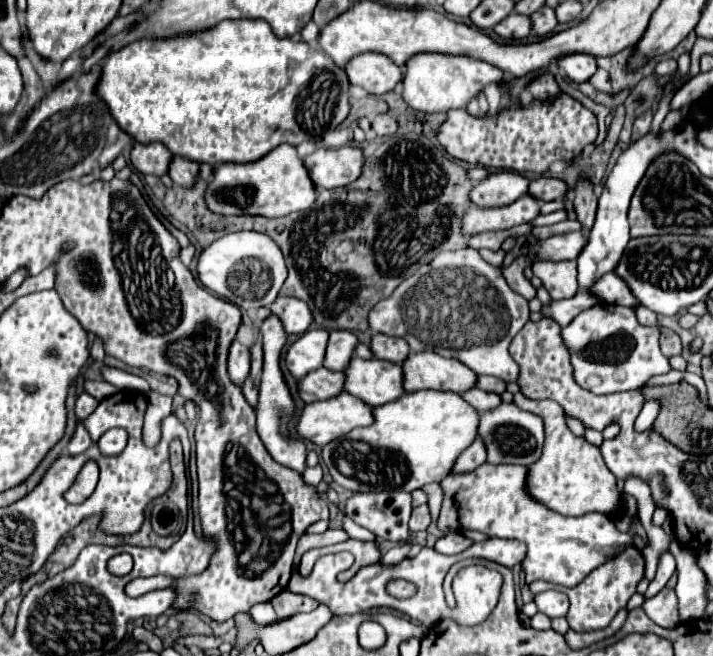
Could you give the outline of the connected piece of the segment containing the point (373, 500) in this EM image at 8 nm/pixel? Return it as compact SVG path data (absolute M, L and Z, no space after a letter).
M378 491L354 493L344 507L346 517L372 531L376 537L400 543L408 541L408 519L412 513L410 493Z

